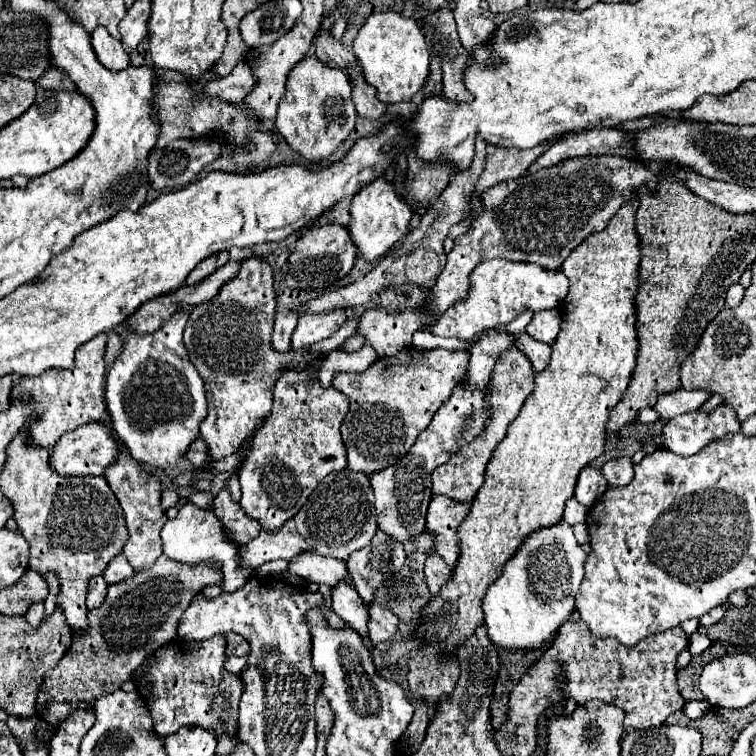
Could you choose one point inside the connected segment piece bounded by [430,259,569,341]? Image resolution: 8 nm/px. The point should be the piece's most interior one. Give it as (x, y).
(501, 290)

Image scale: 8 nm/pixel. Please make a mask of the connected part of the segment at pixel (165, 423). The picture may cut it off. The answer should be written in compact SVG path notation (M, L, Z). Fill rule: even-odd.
M178 309L166 323L156 329L154 333L136 333L136 331L122 331L122 349L120 355L106 371L106 411L112 419L112 427L118 433L120 441L126 445L130 455L142 463L150 465L152 469L168 469L174 467L180 457L186 455L190 443L200 435L200 423L208 413L208 401L204 391L204 381L200 379L198 371L188 359L188 351L182 343L182 331L188 321L188 311Z

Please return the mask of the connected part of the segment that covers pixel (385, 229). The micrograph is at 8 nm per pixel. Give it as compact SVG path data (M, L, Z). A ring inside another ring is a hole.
M378 177L378 181L372 181L370 185L362 187L354 197L350 205L352 221L348 225L350 237L354 245L358 247L360 257L366 261L376 261L384 257L384 253L400 241L410 231L410 219L412 219L412 207L398 195L394 185L386 177Z

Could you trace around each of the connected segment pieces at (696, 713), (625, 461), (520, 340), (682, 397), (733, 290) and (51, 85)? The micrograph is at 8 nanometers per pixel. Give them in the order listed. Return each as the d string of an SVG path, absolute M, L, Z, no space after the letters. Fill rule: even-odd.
M690 701L684 705L684 713L690 717L690 719L698 719L702 717L706 711L708 711L710 705L706 705L704 701Z
M620 457L620 459L612 459L608 463L604 463L602 467L604 477L608 479L610 487L616 485L626 485L632 481L634 477L634 469L632 469L632 461L628 457Z
M520 333L516 337L516 347L530 359L536 373L550 363L550 345L528 337L528 333Z
M678 389L674 393L666 393L664 397L658 399L658 403L654 405L654 409L660 413L662 419L672 419L676 415L688 413L698 409L704 401L708 401L712 395L706 393L704 389L700 391L688 391L688 389Z
M734 283L730 289L728 289L728 295L726 295L726 307L734 307L742 301L744 297L744 287L740 283Z
M50 67L42 79L38 81L40 87L44 89L52 89L52 91L60 91L60 89L66 89L66 91L74 91L74 83L70 81L70 77L66 77L66 73L62 73L62 69L54 69Z

